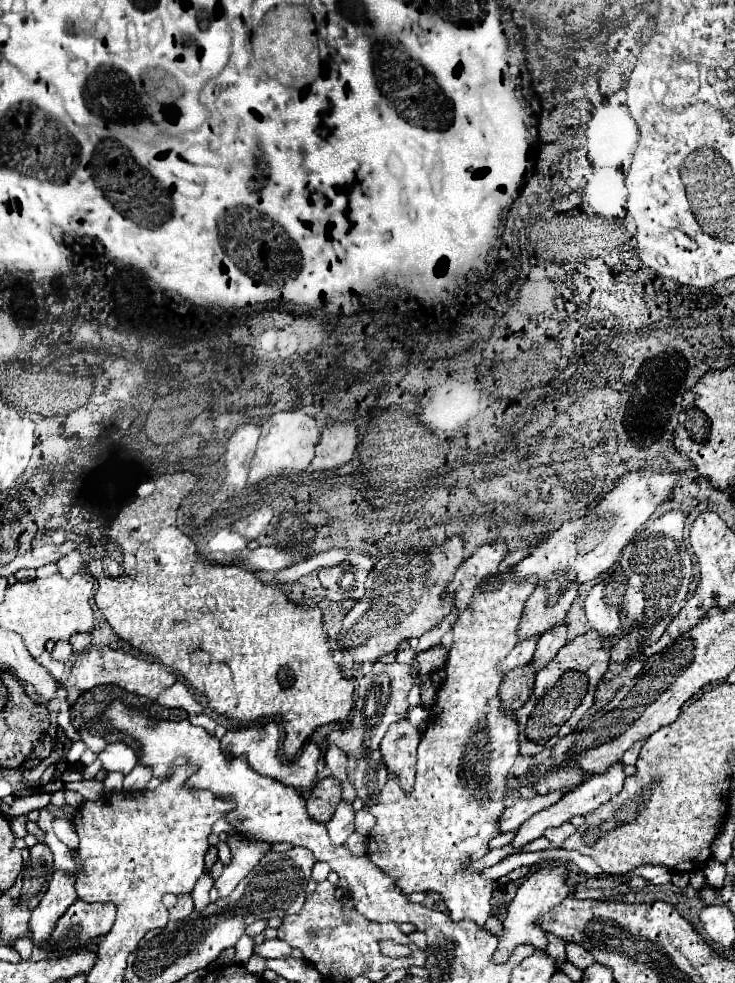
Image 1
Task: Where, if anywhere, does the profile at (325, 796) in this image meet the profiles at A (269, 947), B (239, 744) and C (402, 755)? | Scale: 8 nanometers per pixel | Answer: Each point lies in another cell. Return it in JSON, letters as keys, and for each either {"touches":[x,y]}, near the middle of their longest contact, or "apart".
{"A":"apart","B":{"touches":[312,788]},"C":"apart"}

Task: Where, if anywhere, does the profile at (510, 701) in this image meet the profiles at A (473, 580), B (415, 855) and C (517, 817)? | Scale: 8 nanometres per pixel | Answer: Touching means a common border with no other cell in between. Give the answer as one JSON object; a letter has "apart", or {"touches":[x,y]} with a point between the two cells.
{"A":"apart","B":{"touches":[499,699]},"C":"apart"}

